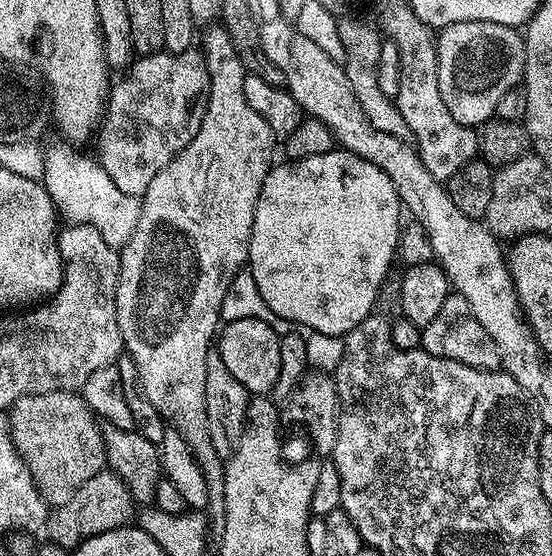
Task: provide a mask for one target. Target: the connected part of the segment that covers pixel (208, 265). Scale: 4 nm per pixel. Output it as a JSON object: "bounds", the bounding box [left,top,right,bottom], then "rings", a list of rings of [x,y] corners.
{"bounds":[116,25,276,525],"rings":[[[221,25],[207,26],[205,31],[206,36],[203,39],[201,36],[200,39],[200,50],[202,58],[206,60],[206,69],[210,78],[210,92],[208,93],[208,105],[204,113],[204,121],[200,121],[200,129],[196,133],[196,137],[192,137],[190,144],[175,159],[168,161],[168,165],[164,165],[164,169],[160,169],[160,173],[156,173],[156,177],[152,177],[152,185],[148,185],[148,189],[140,196],[142,204],[140,221],[136,221],[136,229],[132,233],[132,237],[120,251],[122,264],[120,265],[120,277],[118,278],[118,288],[116,289],[116,321],[120,325],[122,346],[125,354],[130,355],[132,361],[136,361],[138,383],[142,387],[144,397],[148,397],[148,401],[152,401],[152,405],[161,413],[162,418],[182,434],[182,439],[194,451],[194,456],[204,473],[205,480],[208,481],[208,501],[210,502],[208,514],[210,522],[214,525],[220,525],[226,519],[226,502],[224,501],[226,468],[224,460],[216,453],[216,449],[212,449],[212,441],[208,433],[208,421],[206,420],[206,410],[204,409],[206,355],[212,350],[212,344],[216,339],[216,332],[220,327],[224,297],[228,293],[236,273],[247,266],[250,258],[250,234],[252,233],[252,221],[254,220],[254,206],[260,197],[260,189],[264,185],[264,177],[269,173],[272,164],[275,162],[274,143],[276,144],[276,136],[272,133],[272,129],[268,129],[268,121],[264,121],[264,117],[260,117],[260,113],[256,113],[256,109],[252,109],[252,105],[248,105],[248,101],[244,101],[244,81],[248,72],[242,66],[240,57],[232,45],[230,34]]]}

